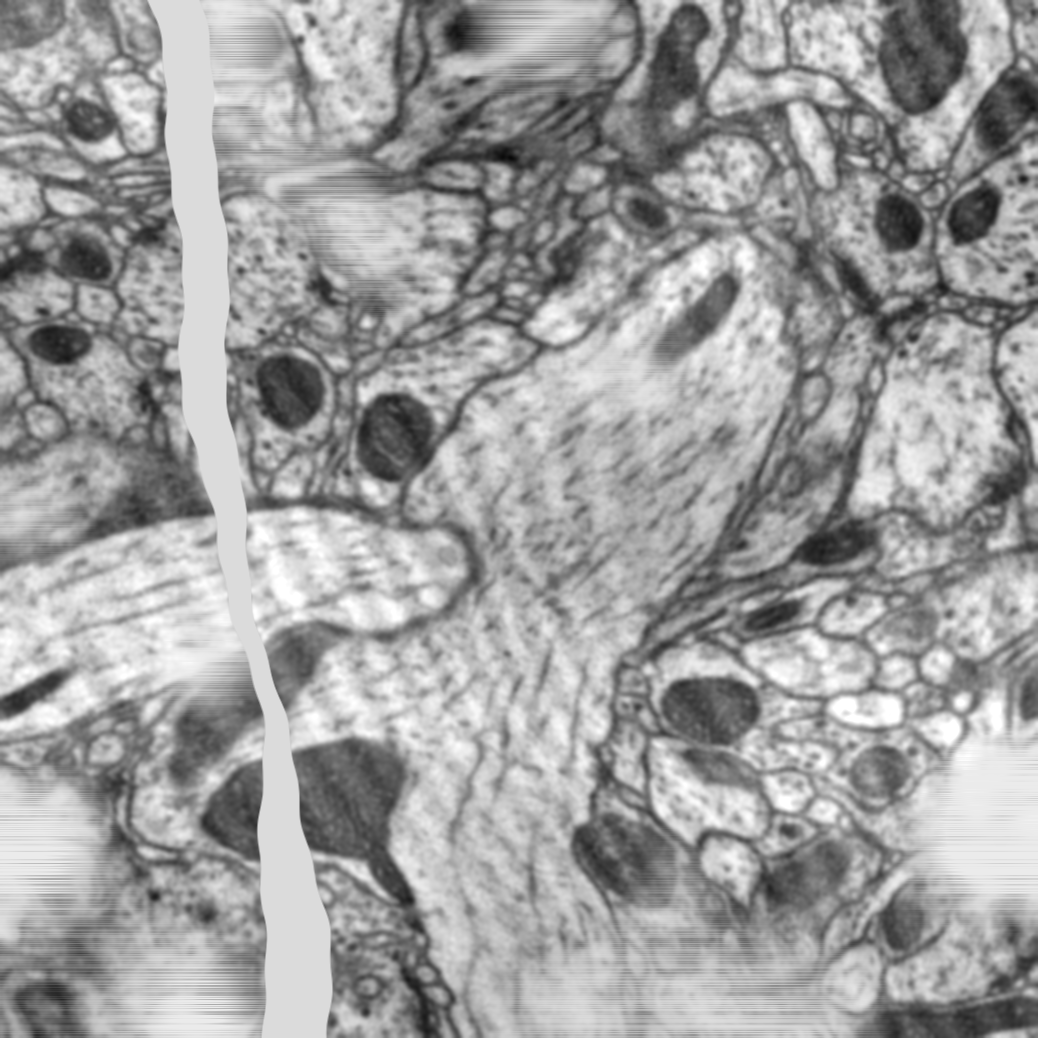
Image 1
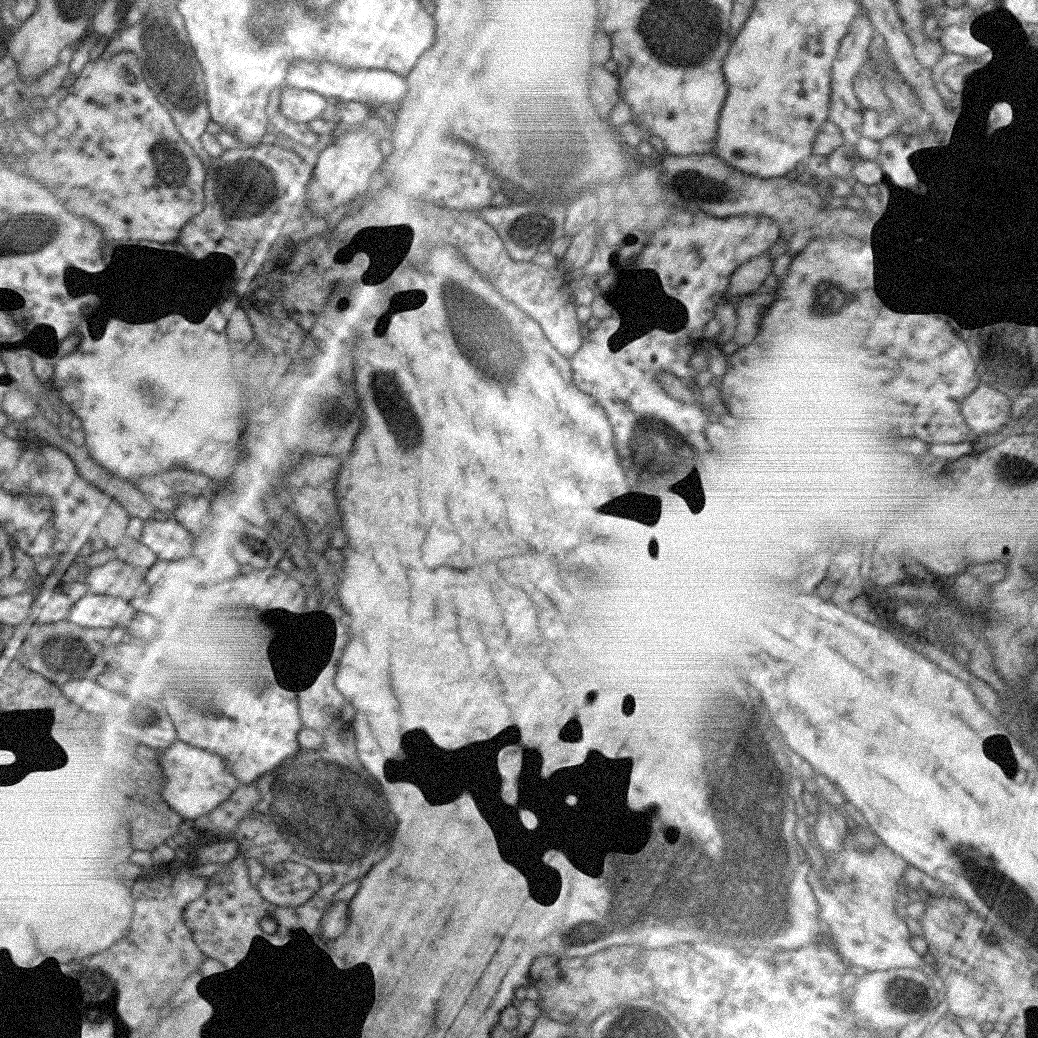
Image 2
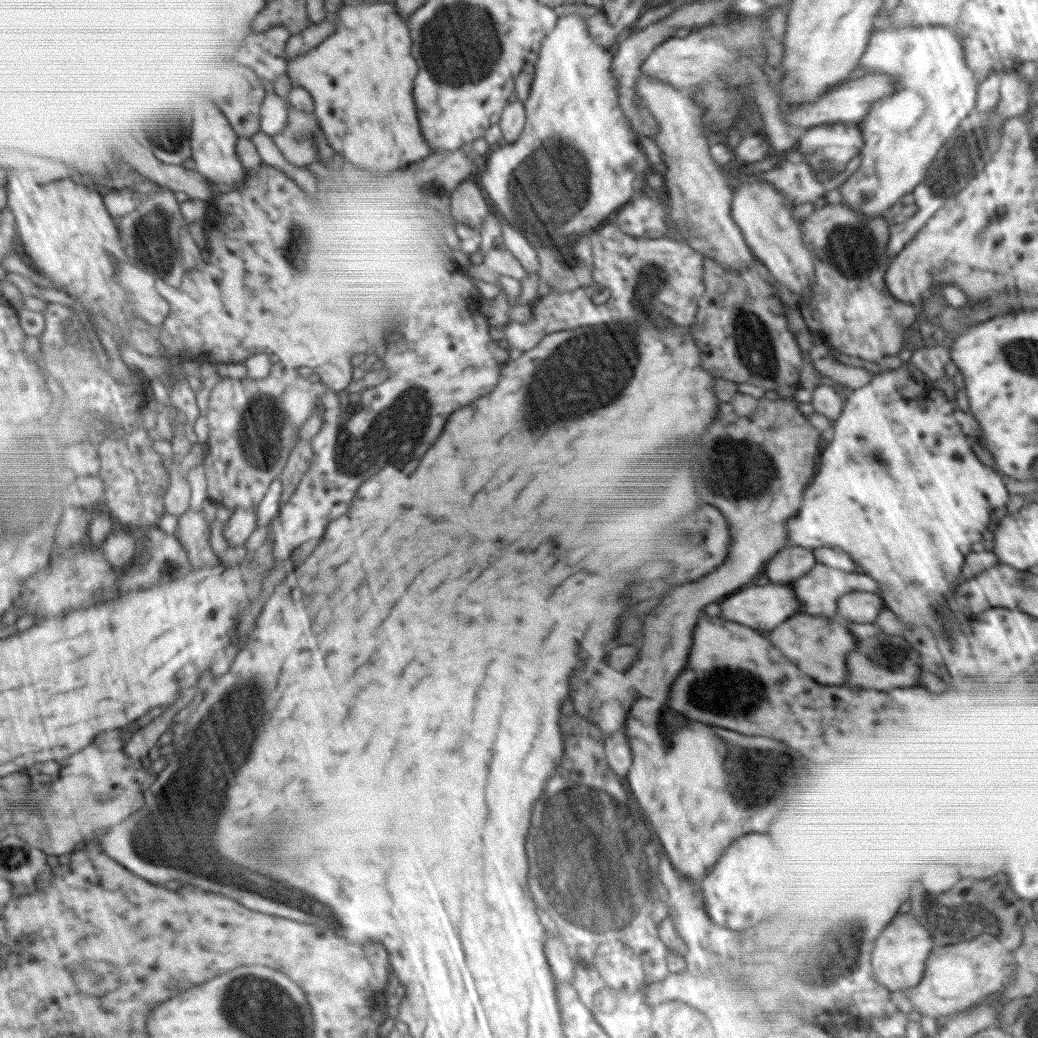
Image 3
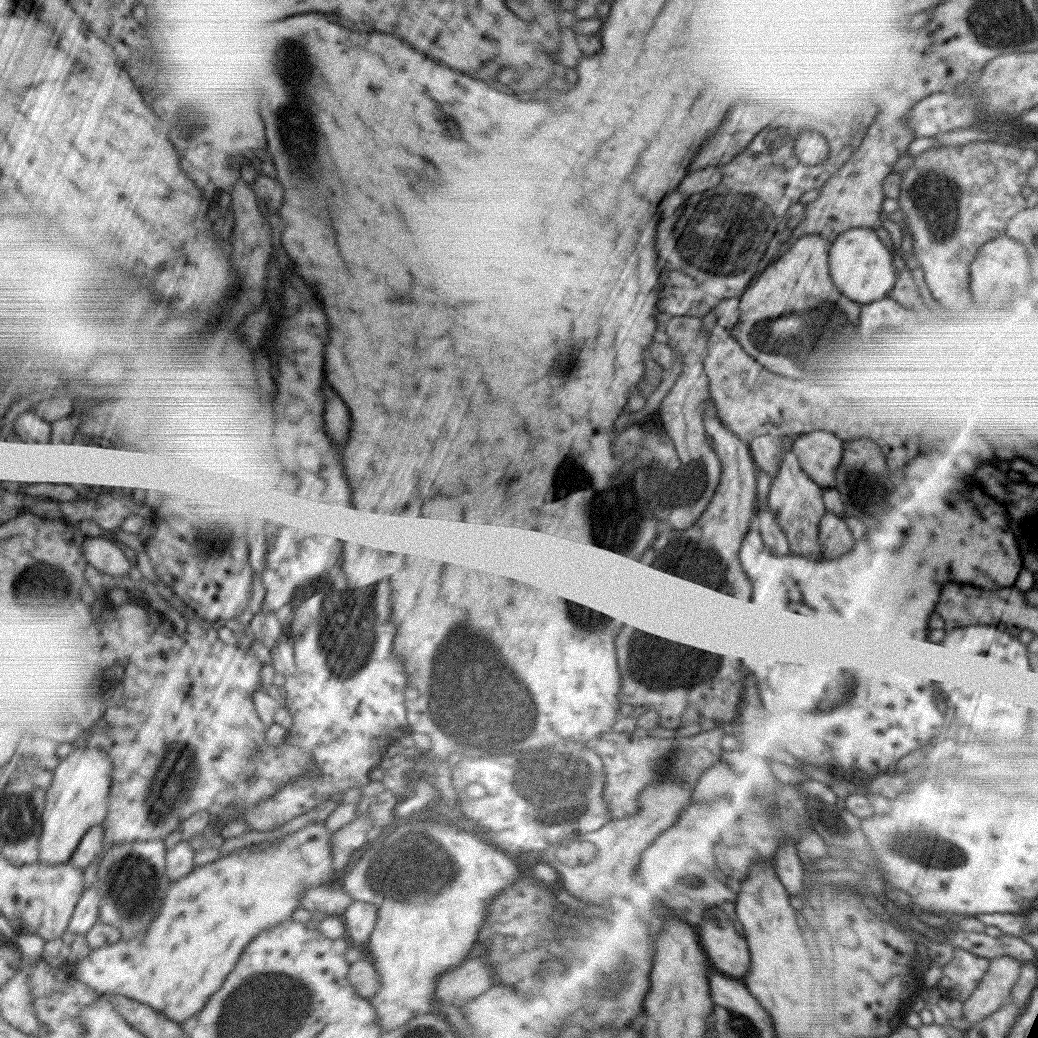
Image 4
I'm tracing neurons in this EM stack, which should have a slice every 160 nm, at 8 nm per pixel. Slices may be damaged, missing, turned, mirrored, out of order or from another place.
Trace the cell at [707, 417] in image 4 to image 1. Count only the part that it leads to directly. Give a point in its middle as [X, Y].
[798, 607]

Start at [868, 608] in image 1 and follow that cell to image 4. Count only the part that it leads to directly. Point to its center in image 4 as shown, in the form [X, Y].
[835, 534]

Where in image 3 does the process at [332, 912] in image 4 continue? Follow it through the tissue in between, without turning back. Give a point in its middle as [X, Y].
[431, 182]

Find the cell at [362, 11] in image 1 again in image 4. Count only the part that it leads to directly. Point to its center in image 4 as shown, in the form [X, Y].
[205, 922]

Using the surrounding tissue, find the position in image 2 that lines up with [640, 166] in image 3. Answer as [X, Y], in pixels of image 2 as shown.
[464, 128]

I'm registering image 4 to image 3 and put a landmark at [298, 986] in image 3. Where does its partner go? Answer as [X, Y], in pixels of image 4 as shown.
[466, 1]

